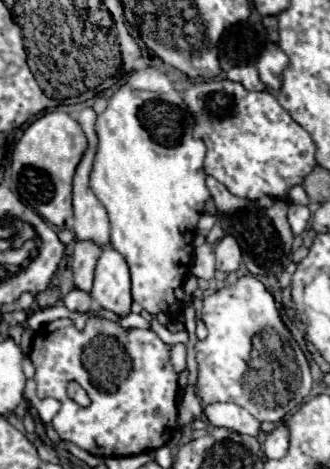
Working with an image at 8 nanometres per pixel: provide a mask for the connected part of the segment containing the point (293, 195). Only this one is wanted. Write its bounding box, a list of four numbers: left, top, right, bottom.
[284,186,308,204]

